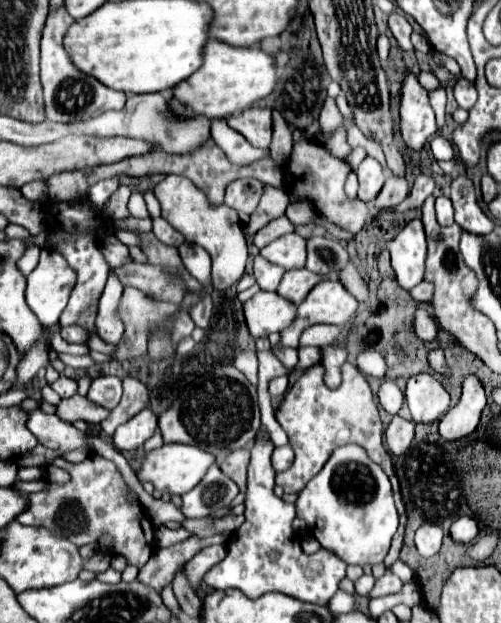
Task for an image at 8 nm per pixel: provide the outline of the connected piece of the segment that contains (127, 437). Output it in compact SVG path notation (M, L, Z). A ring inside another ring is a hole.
M145 407L143 411L139 411L131 421L127 421L125 425L121 425L115 435L113 435L113 443L119 451L137 451L143 447L143 443L153 437L157 429L157 415Z

